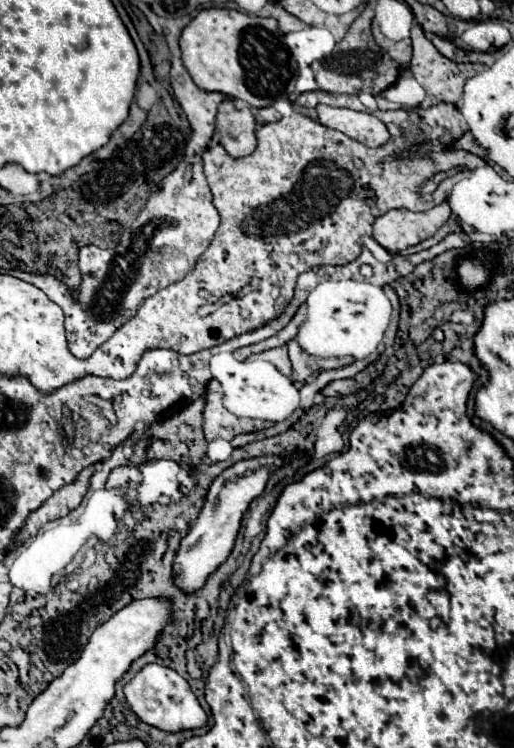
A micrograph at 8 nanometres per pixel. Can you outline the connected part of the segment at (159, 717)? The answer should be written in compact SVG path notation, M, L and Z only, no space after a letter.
M145 665L127 685L125 685L125 699L129 701L131 709L139 715L141 721L163 729L163 731L183 731L183 729L197 729L207 723L207 715L201 709L195 693L191 691L189 683L173 669L163 665Z

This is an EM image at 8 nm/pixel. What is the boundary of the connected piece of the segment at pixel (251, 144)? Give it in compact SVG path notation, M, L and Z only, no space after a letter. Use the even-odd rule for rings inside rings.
M229 99L219 107L217 133L221 135L221 145L231 157L251 155L257 147L255 117L247 109L237 111Z

